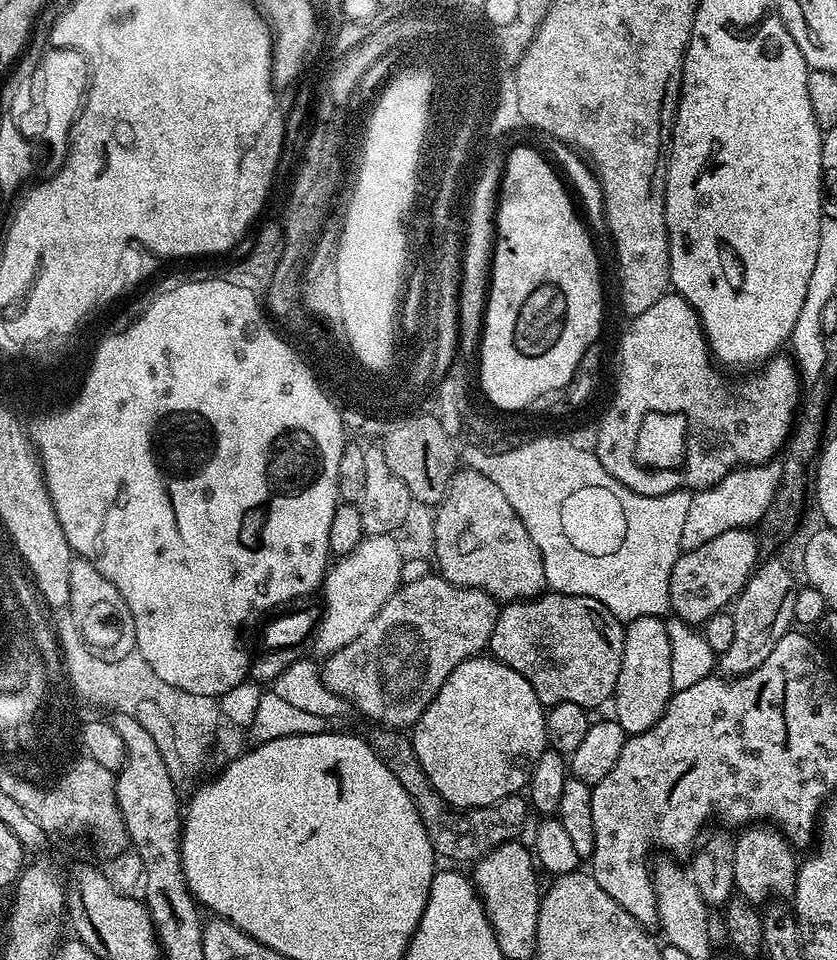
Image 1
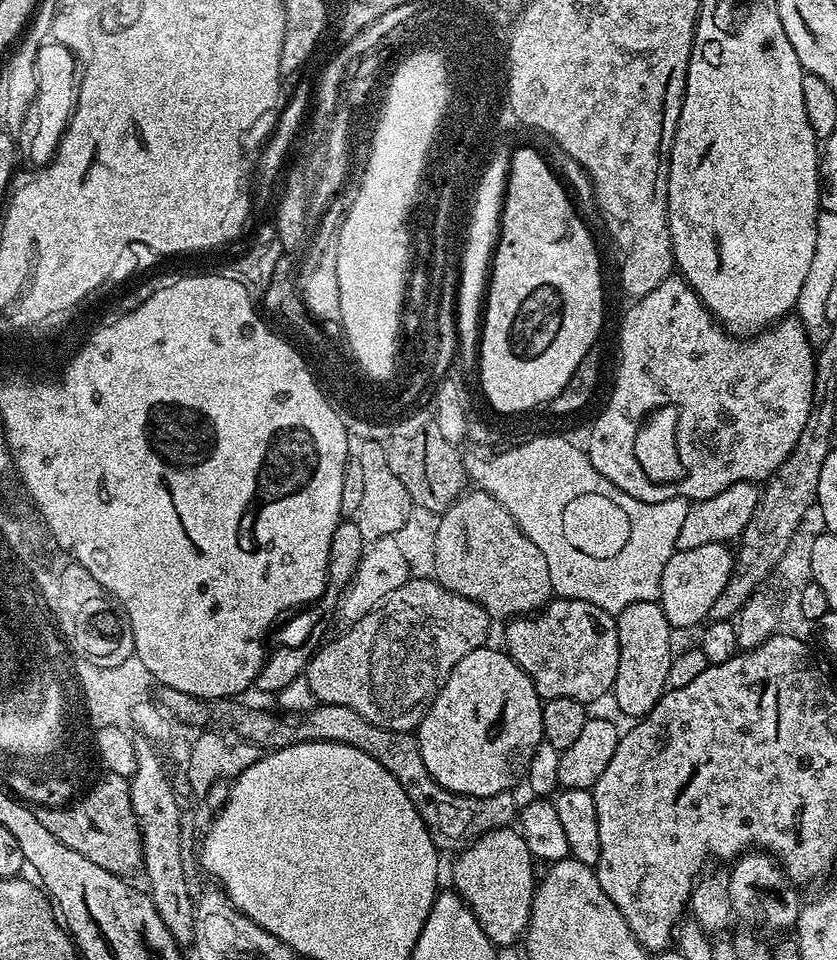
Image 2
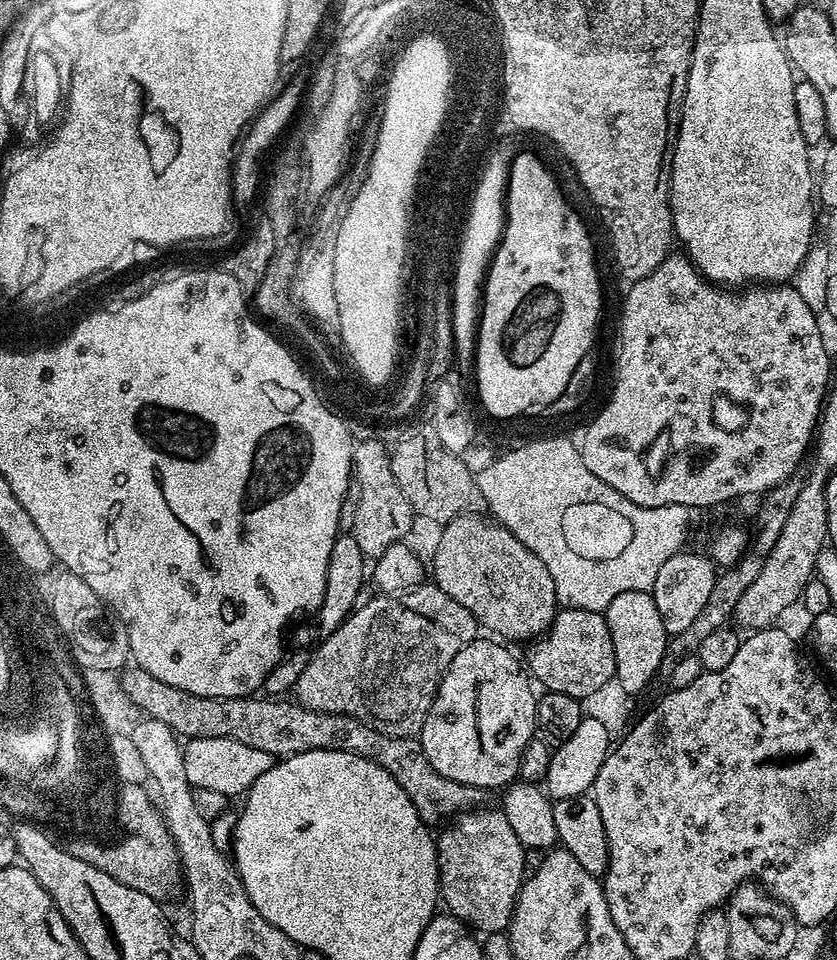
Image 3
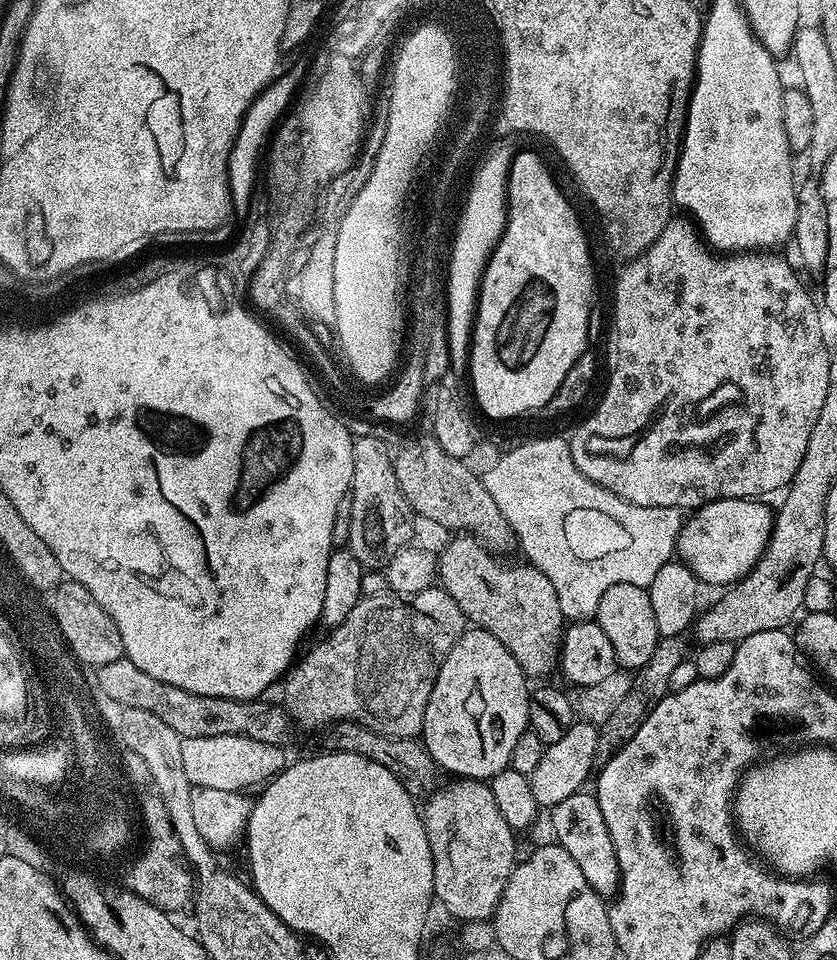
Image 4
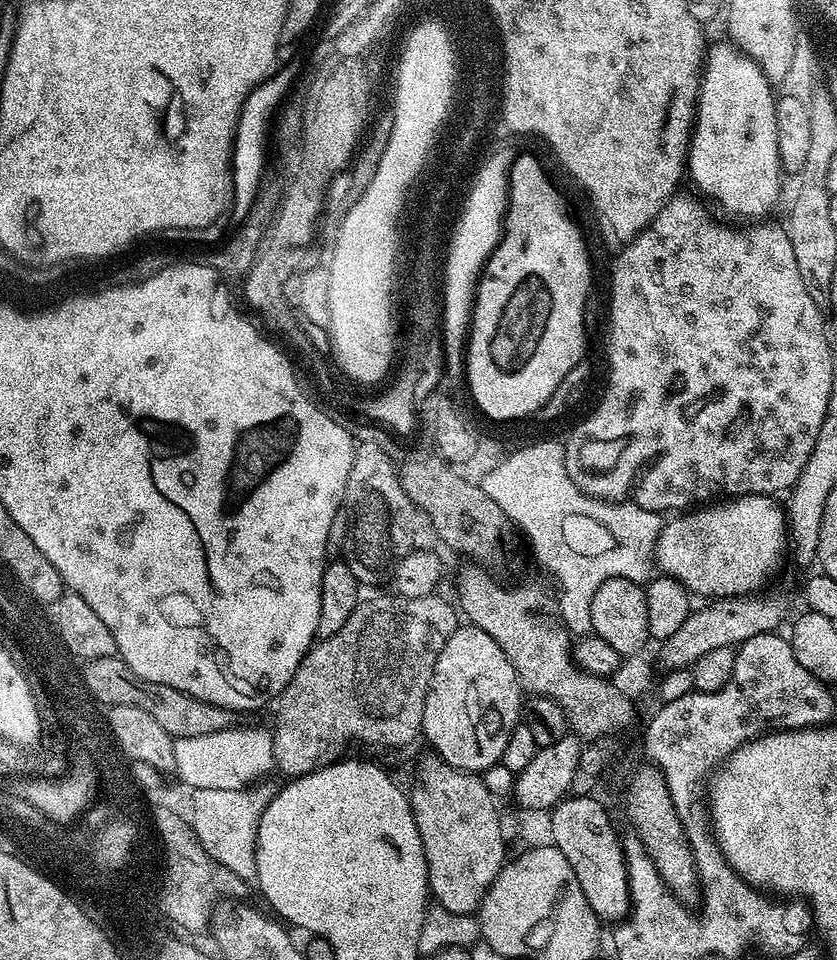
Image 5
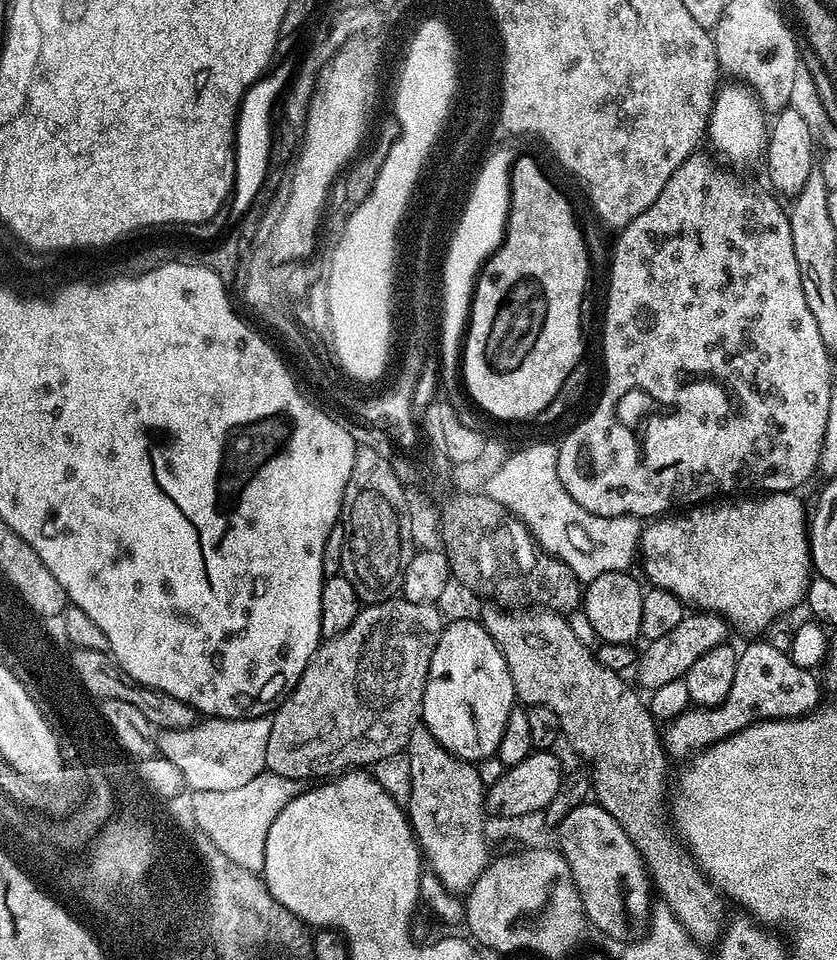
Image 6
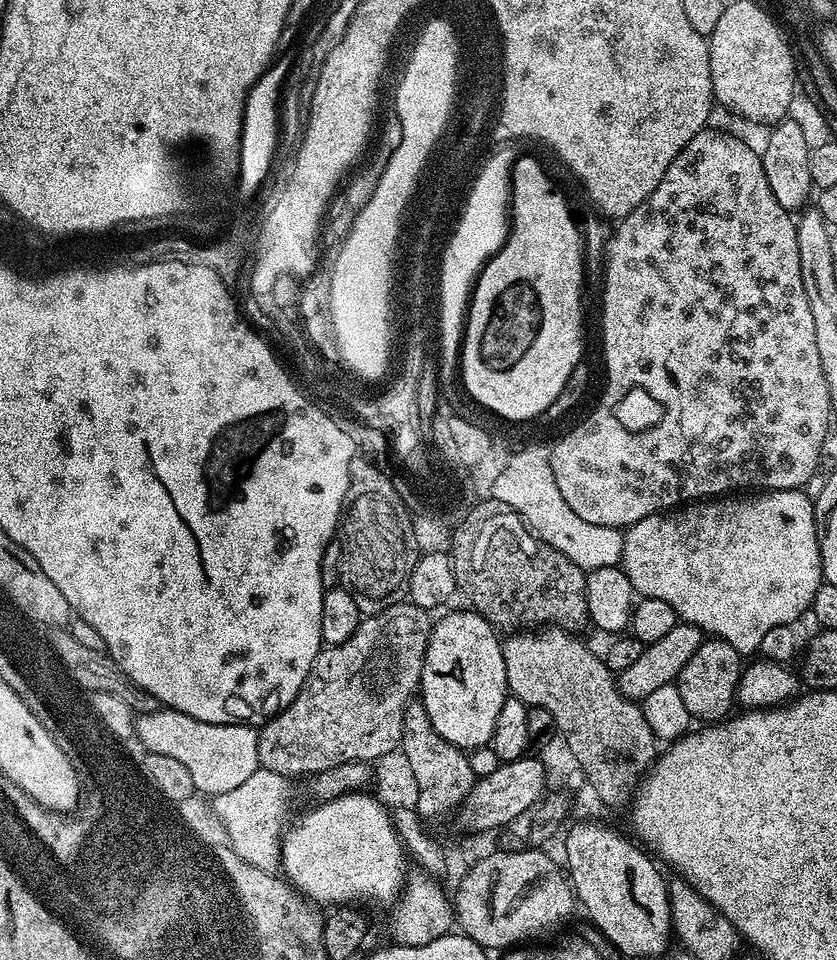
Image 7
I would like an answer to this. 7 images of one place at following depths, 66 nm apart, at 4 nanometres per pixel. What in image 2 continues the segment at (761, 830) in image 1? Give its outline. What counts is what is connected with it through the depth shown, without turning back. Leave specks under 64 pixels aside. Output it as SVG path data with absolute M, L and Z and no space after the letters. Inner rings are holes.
M749 850L731 865L728 872L728 889L732 914L741 925L761 933L784 932L787 928L795 929L800 918L802 899L797 885L789 880L783 868L776 863L769 853L763 850Z

